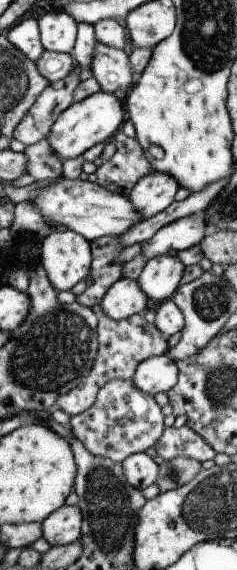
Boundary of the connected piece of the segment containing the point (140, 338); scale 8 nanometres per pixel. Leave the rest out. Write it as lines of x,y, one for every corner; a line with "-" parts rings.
141,314
131,315
129,318
118,321
107,315
101,315
96,322
95,332
98,340
98,351
92,360
91,370
75,388
59,395
54,402
55,408
62,410
69,417
89,409
95,400
97,391
106,382
115,379
131,379
140,362
155,355
163,355
169,348
167,340
162,337
159,329
154,323
145,321

